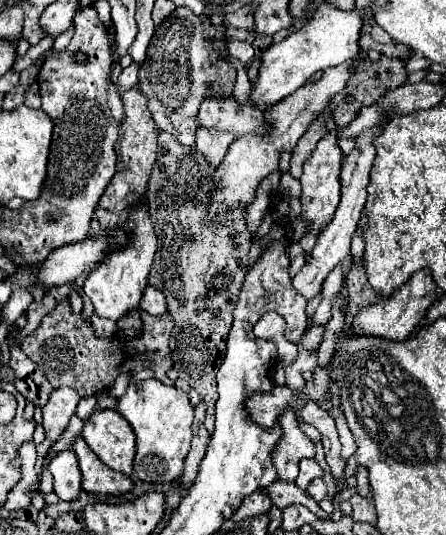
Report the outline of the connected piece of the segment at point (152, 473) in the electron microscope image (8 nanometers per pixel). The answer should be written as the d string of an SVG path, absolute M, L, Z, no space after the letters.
M146 379L126 389L126 393L118 399L118 413L136 433L136 477L148 483L168 483L178 479L184 471L184 457L188 455L192 441L192 405L188 395L174 385L164 385L158 379Z

